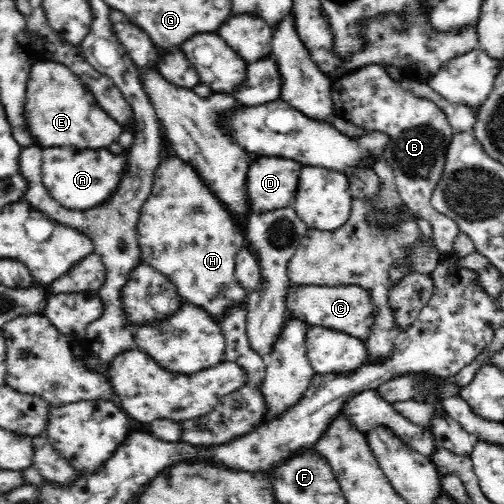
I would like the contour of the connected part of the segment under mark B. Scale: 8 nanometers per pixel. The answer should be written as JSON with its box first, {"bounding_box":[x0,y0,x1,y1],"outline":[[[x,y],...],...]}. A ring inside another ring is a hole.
{"bounding_box":[331,64,460,255],"outline":[[[371,64],[338,76],[331,85],[331,97],[338,117],[388,136],[388,142],[378,156],[362,158],[364,166],[386,161],[392,167],[394,180],[401,199],[411,210],[432,225],[433,238],[441,255],[453,253],[452,243],[460,229],[456,221],[438,212],[431,203],[431,196],[442,178],[446,151],[453,135],[446,113],[431,100],[416,96],[402,88],[396,80],[386,75],[384,67]]]}

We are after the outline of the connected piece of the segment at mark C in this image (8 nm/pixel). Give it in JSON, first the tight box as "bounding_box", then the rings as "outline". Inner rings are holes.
{"bounding_box":[286,285,375,340],"outline":[[[292,285],[287,290],[286,303],[290,318],[302,320],[309,326],[318,326],[340,330],[346,334],[358,337],[360,340],[368,338],[373,324],[375,309],[368,290],[360,286],[315,286]]]}

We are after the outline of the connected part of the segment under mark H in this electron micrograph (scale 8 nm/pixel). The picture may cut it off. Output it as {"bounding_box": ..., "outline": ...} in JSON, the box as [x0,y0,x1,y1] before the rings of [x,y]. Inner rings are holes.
{"bounding_box":[137,157,247,322],"outline":[[[168,157],[156,169],[152,190],[140,210],[137,241],[142,262],[165,274],[184,302],[204,308],[219,322],[227,308],[247,301],[247,290],[240,287],[235,277],[236,255],[247,245],[244,229],[234,222],[234,216],[207,187],[196,169],[181,158]]]}

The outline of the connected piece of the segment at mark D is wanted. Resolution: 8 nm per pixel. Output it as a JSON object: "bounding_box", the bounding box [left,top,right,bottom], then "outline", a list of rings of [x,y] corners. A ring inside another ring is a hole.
{"bounding_box":[246,157,302,214],"outline":[[[256,157],[246,174],[249,214],[292,207],[302,166],[288,157]]]}

